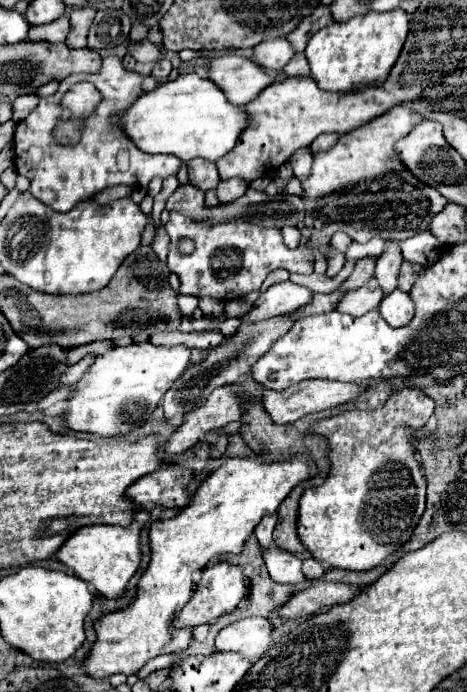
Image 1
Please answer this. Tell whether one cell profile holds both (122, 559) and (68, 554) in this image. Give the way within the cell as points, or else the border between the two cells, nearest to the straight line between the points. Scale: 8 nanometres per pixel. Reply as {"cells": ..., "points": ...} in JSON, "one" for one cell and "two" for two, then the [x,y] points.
{"cells":"one","points":[[121,560],[105,554],[76,551]]}

